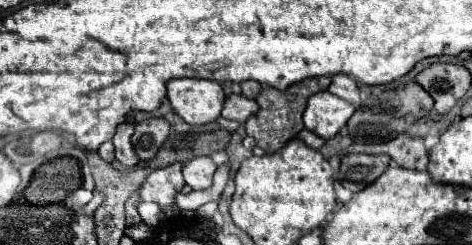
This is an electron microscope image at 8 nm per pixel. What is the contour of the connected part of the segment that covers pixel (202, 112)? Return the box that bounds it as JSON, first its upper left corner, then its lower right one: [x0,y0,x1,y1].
[168,79,224,125]

